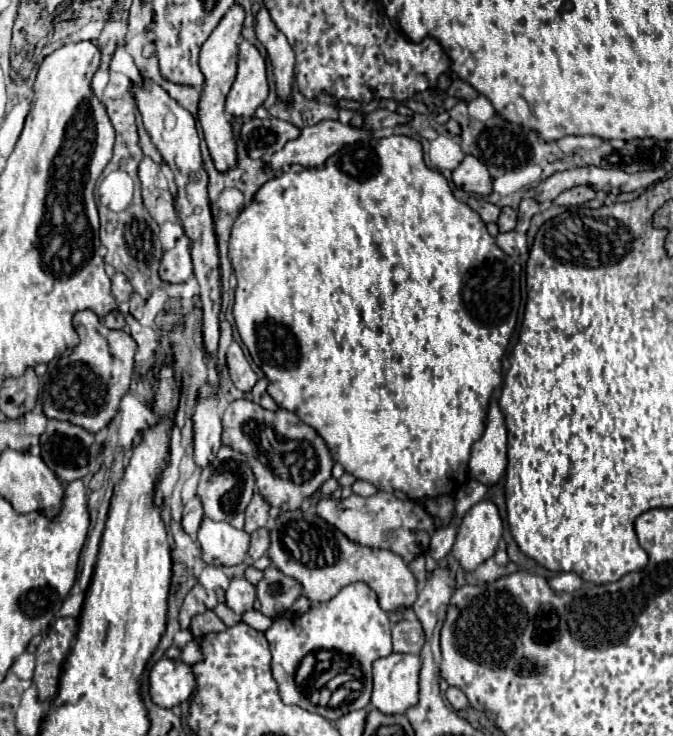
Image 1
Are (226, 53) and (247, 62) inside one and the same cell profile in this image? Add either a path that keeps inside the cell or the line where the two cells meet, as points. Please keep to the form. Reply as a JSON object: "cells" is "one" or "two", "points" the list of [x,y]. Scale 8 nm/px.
{"cells":"two","points":[[225,111],[226,97],[228,96],[228,93],[230,92],[230,89],[232,88],[234,81],[236,80],[239,42],[242,39]]}

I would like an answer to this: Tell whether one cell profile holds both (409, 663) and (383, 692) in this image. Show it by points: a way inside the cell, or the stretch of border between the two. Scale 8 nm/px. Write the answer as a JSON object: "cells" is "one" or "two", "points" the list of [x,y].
{"cells":"one","points":[[396,678],[391,686]]}

